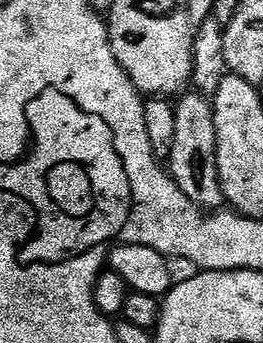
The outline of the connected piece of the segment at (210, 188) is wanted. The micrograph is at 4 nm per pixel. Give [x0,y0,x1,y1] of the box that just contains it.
[168,93,224,213]

